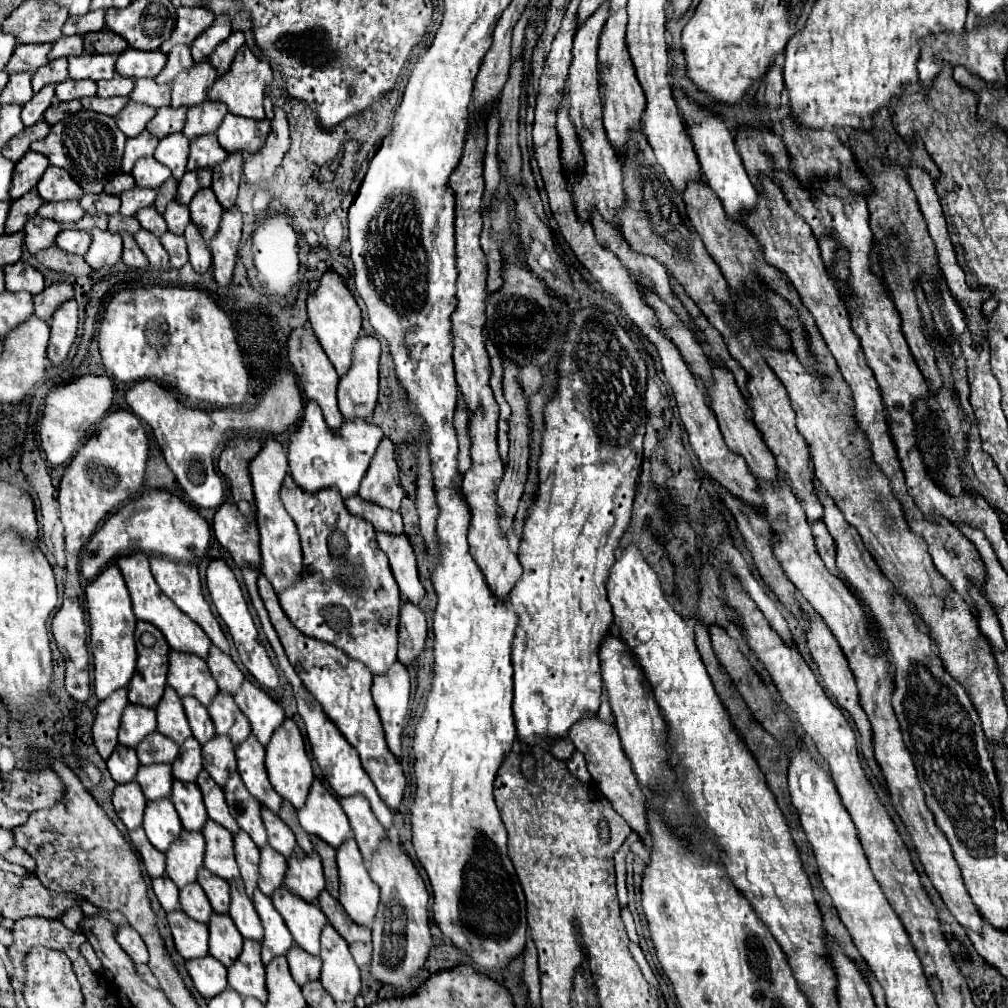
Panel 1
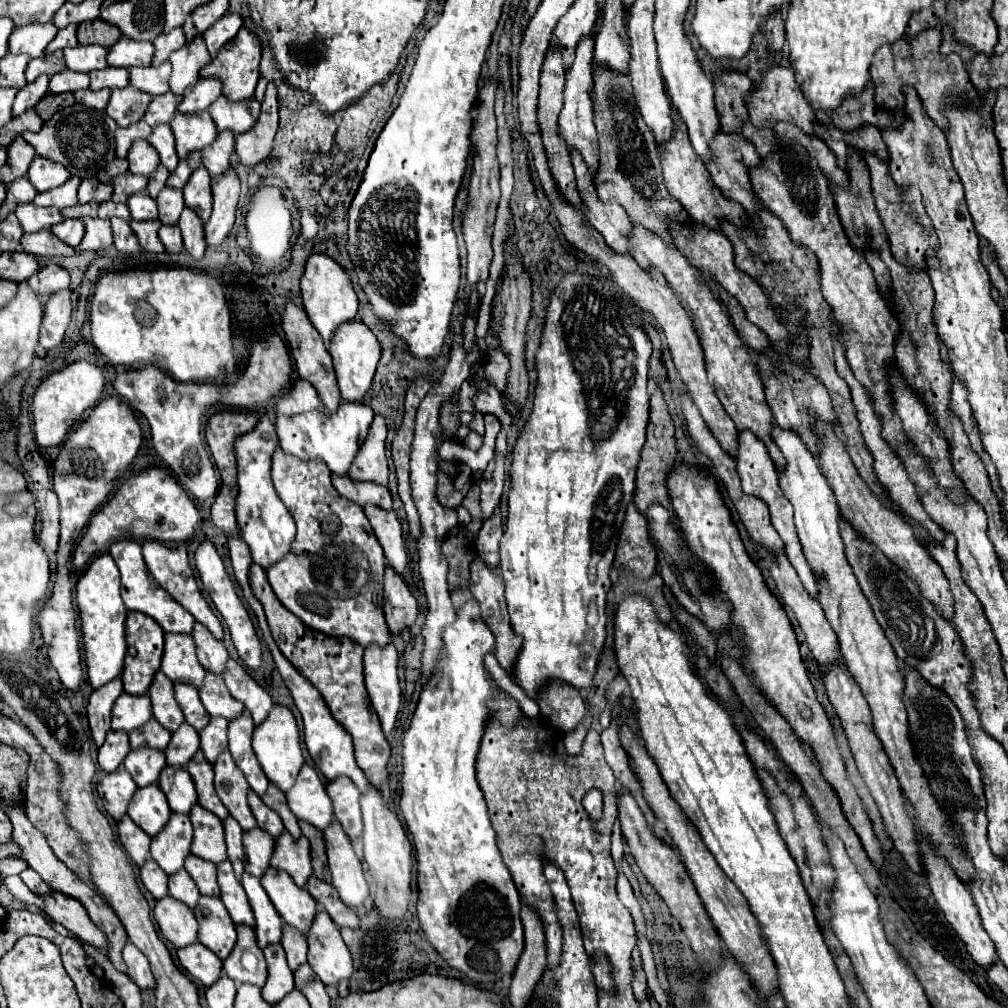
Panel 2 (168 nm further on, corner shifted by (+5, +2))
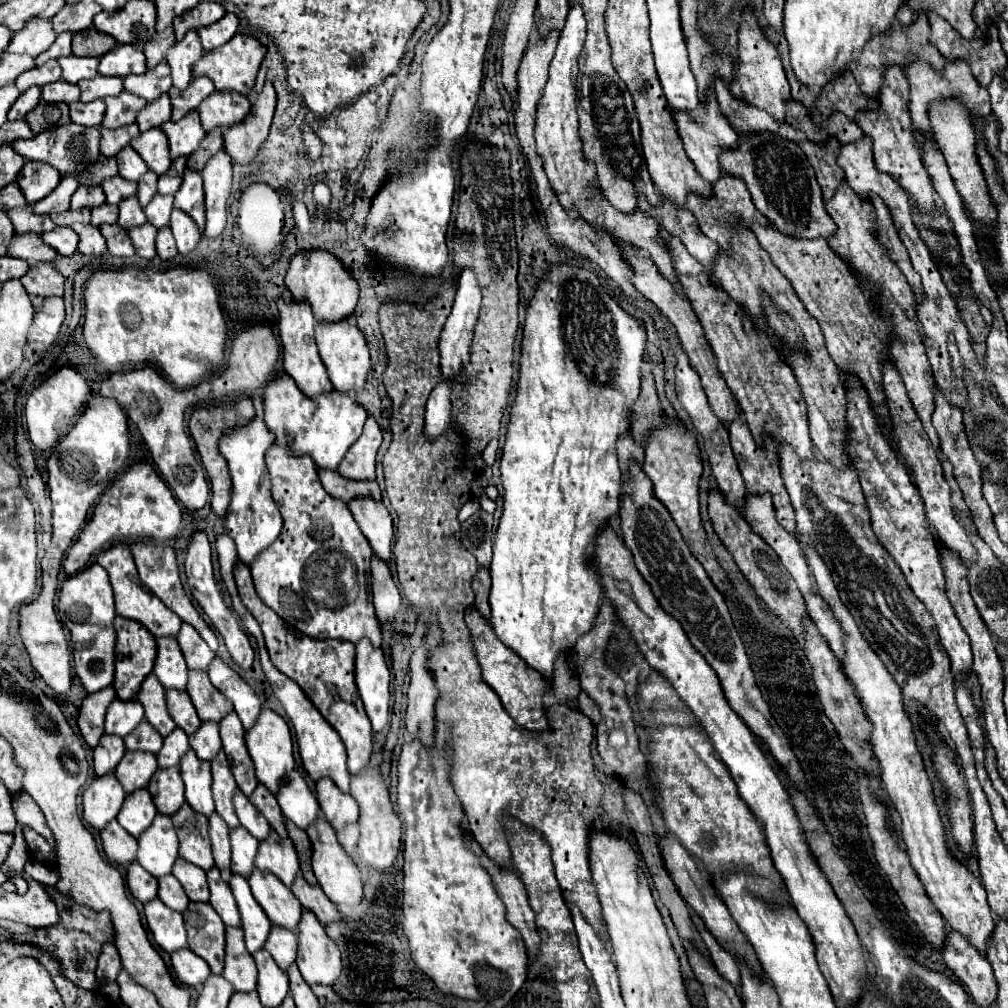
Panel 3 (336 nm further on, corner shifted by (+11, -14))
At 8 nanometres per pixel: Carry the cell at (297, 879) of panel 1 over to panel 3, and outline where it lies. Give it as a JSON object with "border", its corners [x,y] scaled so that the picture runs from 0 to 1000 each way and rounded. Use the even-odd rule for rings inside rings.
{"border":[[[269,823],[267,831],[257,837],[257,849],[253,851],[253,859],[257,863],[273,867],[283,879],[289,879],[297,865],[293,839],[289,837],[287,831],[281,833],[275,829],[273,823]]]}

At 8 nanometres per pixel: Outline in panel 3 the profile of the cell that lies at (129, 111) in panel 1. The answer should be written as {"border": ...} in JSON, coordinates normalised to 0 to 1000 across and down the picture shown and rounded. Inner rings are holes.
{"border":[[[122,89],[118,95],[114,97],[104,97],[106,109],[104,109],[104,117],[102,117],[102,127],[114,129],[120,125],[128,125],[134,121],[134,115],[140,107],[146,105],[146,101],[126,89]]]}

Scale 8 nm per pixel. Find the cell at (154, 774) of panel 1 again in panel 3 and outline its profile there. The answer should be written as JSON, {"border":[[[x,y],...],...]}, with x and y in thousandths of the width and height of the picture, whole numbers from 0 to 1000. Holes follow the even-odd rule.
{"border":[[[124,746],[122,754],[114,762],[114,770],[118,772],[122,784],[130,788],[138,782],[144,782],[154,764],[156,752],[152,746]]]}

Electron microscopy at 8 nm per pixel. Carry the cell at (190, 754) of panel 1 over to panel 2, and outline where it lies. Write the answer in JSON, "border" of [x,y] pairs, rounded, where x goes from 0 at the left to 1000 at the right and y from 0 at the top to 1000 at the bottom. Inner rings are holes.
{"border":[[[182,716],[178,724],[172,726],[172,732],[164,744],[166,758],[184,762],[195,744],[197,744],[197,728],[186,716]]]}

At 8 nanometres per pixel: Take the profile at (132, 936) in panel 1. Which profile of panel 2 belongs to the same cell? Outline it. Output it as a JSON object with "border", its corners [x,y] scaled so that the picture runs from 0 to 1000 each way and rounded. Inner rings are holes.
{"border":[[[126,935],[122,940],[122,952],[126,956],[126,968],[138,980],[152,980],[154,978],[154,970],[152,970],[146,948],[136,938],[132,938],[130,935]]]}

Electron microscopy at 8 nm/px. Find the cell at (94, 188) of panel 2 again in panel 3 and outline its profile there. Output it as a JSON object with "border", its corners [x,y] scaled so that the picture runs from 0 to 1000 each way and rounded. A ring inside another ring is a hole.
{"border":[[[78,185],[70,196],[70,206],[92,206],[92,204],[98,204],[98,202],[104,202],[104,192],[102,192],[102,187],[100,185]]]}

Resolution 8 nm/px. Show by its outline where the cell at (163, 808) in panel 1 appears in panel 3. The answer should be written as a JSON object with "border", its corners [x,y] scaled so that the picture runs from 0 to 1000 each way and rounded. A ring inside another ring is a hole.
{"border":[[[142,782],[142,786],[126,788],[126,794],[122,796],[120,802],[122,802],[122,806],[118,806],[116,815],[134,831],[150,819],[154,808],[156,808],[156,802],[154,802],[146,782]]]}

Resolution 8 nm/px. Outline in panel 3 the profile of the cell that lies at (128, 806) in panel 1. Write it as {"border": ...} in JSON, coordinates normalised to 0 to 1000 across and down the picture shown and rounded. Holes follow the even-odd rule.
{"border":[[[112,766],[94,772],[92,778],[82,786],[82,812],[94,821],[102,821],[118,808],[122,794],[124,784]]]}

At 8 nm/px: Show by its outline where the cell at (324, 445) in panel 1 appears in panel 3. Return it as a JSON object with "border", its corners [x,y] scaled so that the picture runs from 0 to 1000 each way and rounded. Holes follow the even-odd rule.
{"border":[[[277,369],[269,375],[261,387],[263,401],[263,421],[273,431],[273,437],[293,450],[307,450],[316,464],[332,466],[340,456],[344,444],[356,435],[360,421],[364,417],[362,405],[352,399],[348,393],[336,393],[332,387],[320,393],[301,393],[295,381],[283,371]]]}

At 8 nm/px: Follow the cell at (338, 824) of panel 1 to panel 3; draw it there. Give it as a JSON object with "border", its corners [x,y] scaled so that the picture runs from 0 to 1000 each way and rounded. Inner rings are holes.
{"border":[[[291,764],[281,776],[281,782],[277,782],[275,796],[281,804],[281,810],[291,813],[297,821],[305,821],[316,808],[314,792],[295,764]]]}

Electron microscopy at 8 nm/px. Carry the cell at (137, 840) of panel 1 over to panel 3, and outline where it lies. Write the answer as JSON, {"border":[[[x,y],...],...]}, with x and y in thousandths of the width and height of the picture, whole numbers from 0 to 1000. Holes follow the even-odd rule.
{"border":[[[110,813],[106,821],[100,823],[100,833],[102,833],[102,843],[110,855],[116,857],[130,857],[136,849],[136,833],[124,825],[116,813]]]}

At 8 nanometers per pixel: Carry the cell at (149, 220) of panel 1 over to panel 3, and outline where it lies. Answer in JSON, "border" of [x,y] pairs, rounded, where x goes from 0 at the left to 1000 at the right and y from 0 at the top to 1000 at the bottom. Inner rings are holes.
{"border":[[[134,194],[118,200],[118,218],[116,218],[118,224],[128,228],[130,224],[138,224],[142,220],[146,220],[146,216],[144,216],[144,210]]]}

